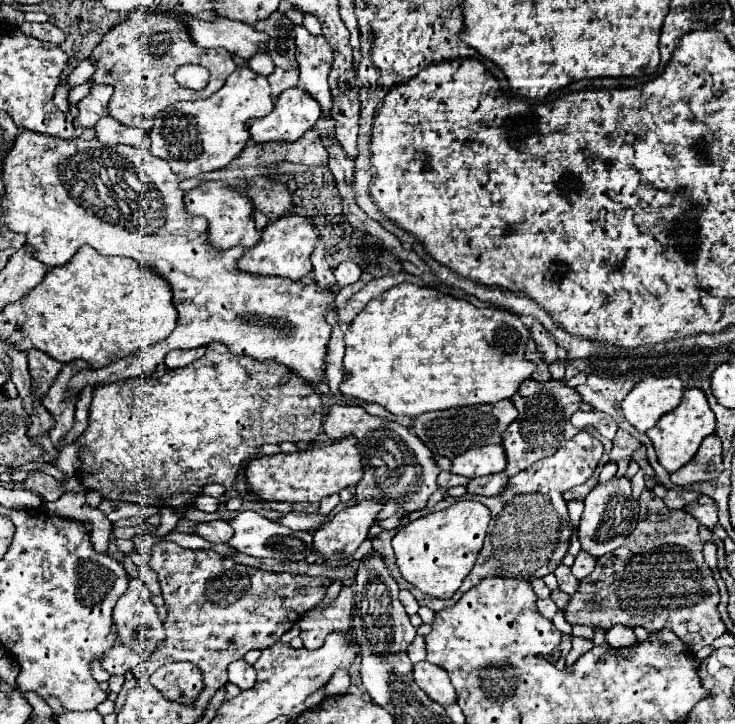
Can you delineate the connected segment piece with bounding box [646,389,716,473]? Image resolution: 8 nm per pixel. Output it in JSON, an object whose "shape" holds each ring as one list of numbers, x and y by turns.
{"shape":[[686,389,684,397,680,401,680,405,674,411,668,411,666,415,660,417,660,421,646,433,656,449,656,457,658,463,666,469,666,471,678,471,680,467,684,467,698,451,702,439,706,435,712,435,716,427,716,417,708,405,708,399,704,395,702,389]]}

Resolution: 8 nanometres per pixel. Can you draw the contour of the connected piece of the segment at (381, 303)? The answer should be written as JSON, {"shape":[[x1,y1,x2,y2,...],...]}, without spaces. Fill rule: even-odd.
{"shape":[[400,283,376,299,348,325,344,333,344,379,340,391,346,397,358,397,382,405,392,415,418,417,426,411,466,407,478,403,498,403,518,393,518,387,536,371,536,363,526,359,530,329,518,315,484,307,478,309,466,299,444,295,434,287,418,287]]}

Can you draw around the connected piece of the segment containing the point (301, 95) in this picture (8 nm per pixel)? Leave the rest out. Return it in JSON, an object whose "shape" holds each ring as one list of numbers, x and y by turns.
{"shape":[[294,87,278,95,270,115,262,119,250,119,246,129,256,143,292,143,300,139,320,119,320,107,306,95,306,91]]}

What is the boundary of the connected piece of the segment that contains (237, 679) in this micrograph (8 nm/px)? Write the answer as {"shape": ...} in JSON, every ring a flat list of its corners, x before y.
{"shape":[[238,659,238,661,230,663,230,667,228,667,228,681,238,685,240,689,250,689,256,681,256,671,250,663,246,663,244,659]]}

